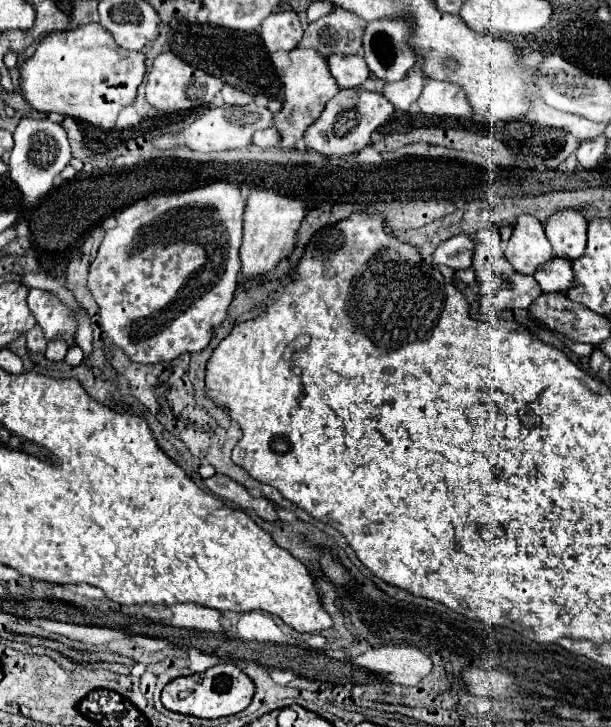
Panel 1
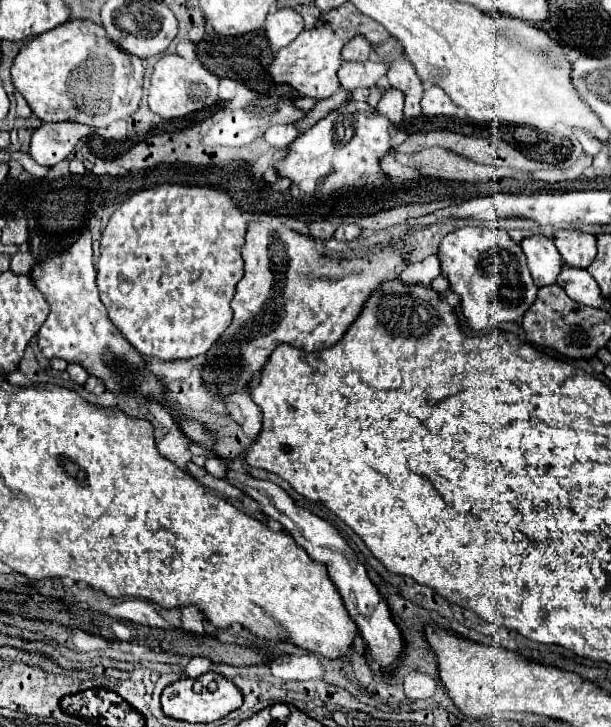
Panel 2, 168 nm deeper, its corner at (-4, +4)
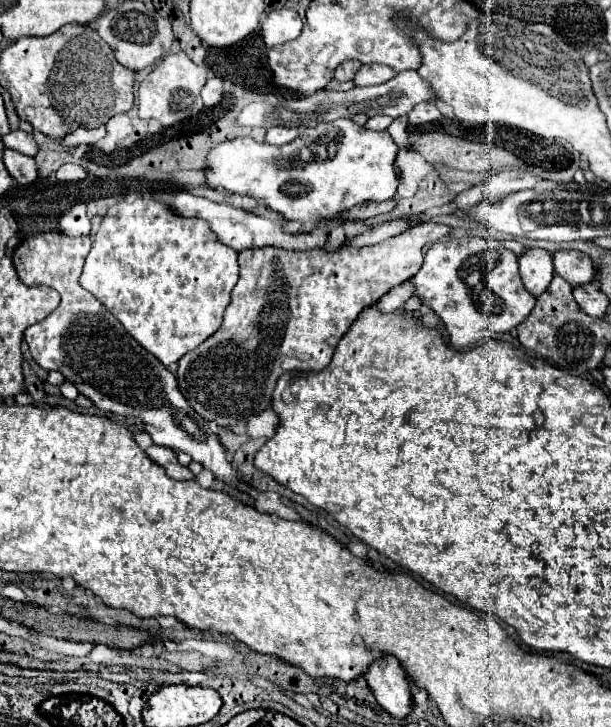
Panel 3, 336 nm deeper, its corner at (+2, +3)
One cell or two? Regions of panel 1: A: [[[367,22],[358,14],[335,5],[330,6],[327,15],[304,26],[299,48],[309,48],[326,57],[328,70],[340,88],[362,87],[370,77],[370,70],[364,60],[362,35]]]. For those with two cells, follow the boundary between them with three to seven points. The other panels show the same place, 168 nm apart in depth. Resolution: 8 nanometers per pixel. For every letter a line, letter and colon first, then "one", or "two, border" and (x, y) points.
A: two, border (360, 52), (354, 54), (330, 53), (325, 56)

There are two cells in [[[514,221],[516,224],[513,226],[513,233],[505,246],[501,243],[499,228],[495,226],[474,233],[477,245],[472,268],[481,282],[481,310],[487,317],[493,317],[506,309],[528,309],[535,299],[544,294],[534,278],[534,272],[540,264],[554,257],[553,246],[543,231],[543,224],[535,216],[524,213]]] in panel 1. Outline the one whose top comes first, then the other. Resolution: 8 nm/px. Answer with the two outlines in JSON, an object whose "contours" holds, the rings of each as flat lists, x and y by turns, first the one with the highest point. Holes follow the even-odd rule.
{"contours":[[[521,214,519,218,514,220,516,222,513,226,512,234,509,238,509,241,504,246,504,255,506,260,511,263,511,267,514,268,515,272,525,275,534,275,536,269,540,264,546,263,550,258,554,257,553,246,551,246,545,232,543,231,544,227,541,222,535,216,531,214]],[[491,226,474,233,477,240,476,250,473,255,473,266,477,272,477,278,481,282,481,310,487,317,495,316,499,311,509,309,528,309,535,299,544,294,543,289,539,287,539,282,535,280,534,275,525,275,515,272,511,263,506,260,504,255,504,246,500,240,499,228]]]}

